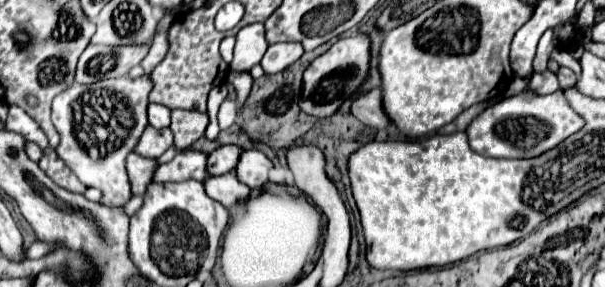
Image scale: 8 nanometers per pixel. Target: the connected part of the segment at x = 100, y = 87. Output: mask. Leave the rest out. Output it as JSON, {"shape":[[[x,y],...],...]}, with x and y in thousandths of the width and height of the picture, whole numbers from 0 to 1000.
{"shape":[[[246,261],[230,275],[197,268],[190,282],[160,282],[154,296],[121,296],[88,345],[88,436],[101,477],[94,540],[144,645],[170,666],[167,707],[207,714],[217,686],[207,596],[207,547],[226,505],[246,436],[243,366],[253,289]]]}

